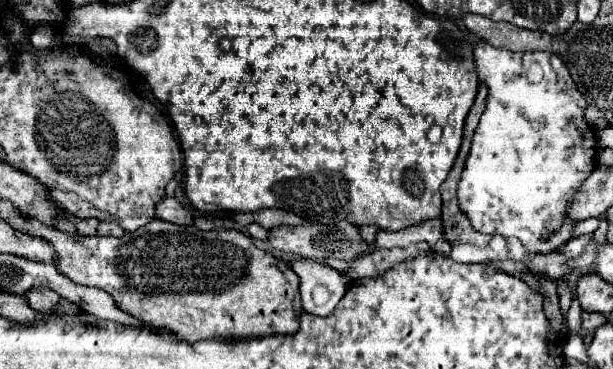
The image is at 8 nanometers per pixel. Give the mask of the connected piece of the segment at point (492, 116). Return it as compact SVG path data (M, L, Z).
M479 41L473 47L473 61L479 83L487 85L489 95L459 181L459 207L479 233L517 237L523 247L533 253L555 251L569 241L569 233L575 225L567 219L567 201L579 183L595 169L593 157L597 155L597 139L583 117L587 103L565 63L553 53L513 53Z

